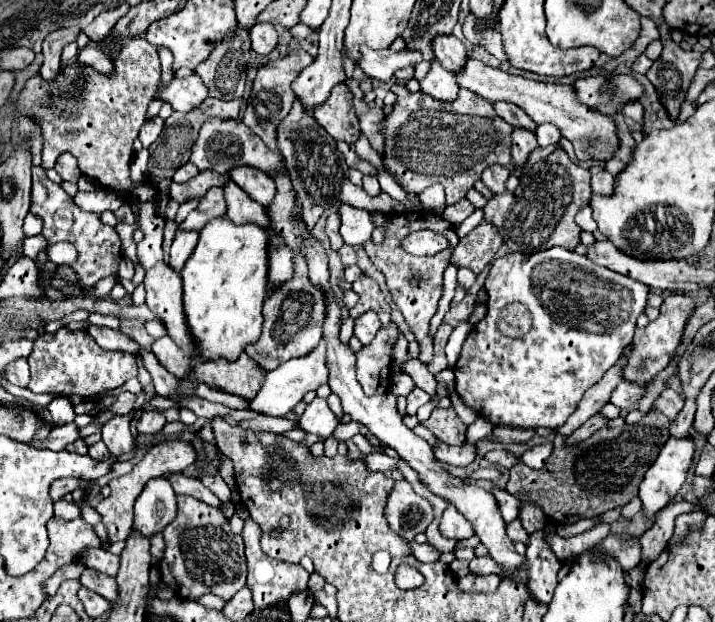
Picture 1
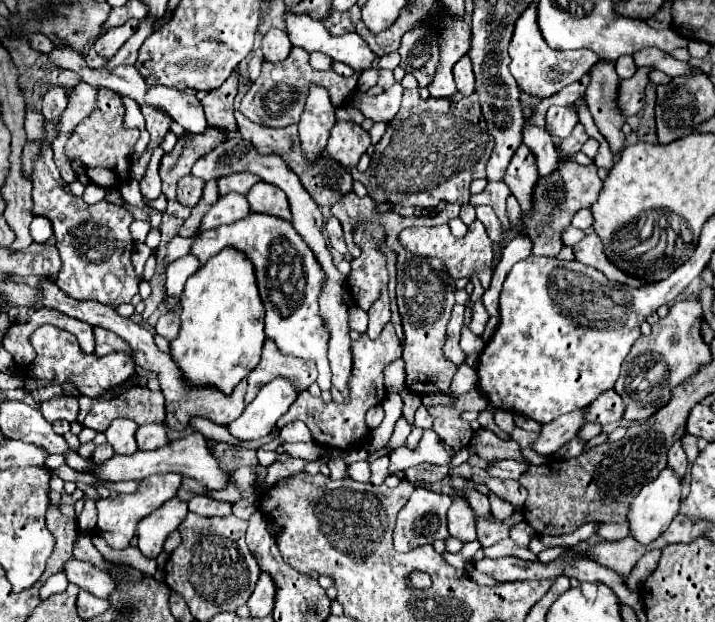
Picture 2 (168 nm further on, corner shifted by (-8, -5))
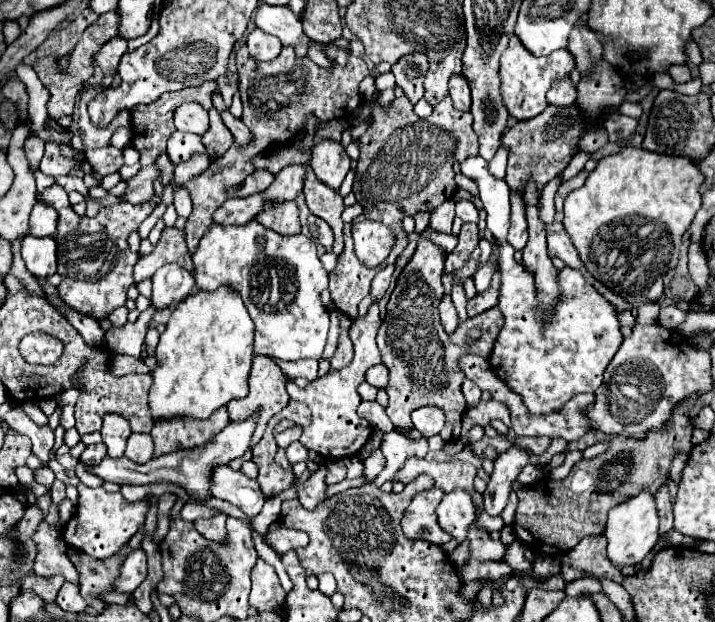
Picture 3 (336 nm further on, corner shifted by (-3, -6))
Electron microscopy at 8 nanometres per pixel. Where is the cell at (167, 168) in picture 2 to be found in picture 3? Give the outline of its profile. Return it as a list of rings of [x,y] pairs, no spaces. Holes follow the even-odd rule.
[[[157,164],[141,168],[137,176],[133,176],[131,180],[127,180],[129,190],[127,190],[127,194],[123,198],[127,202],[131,202],[131,204],[151,202],[155,198],[155,188],[153,188],[155,178],[161,178],[161,170],[159,170]]]

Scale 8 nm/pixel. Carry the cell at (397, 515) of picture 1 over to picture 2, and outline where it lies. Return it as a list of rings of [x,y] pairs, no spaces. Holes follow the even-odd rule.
[[[418,487],[410,501],[398,513],[396,529],[394,529],[394,549],[396,551],[412,551],[426,543],[434,543],[436,539],[448,539],[450,533],[446,529],[446,511],[452,503],[450,495],[438,493],[432,487]]]

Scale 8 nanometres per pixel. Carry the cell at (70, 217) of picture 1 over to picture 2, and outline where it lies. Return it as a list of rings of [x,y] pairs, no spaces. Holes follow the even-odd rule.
[[[26,107],[27,140],[43,145],[39,158],[32,169],[32,199],[34,199],[34,215],[44,215],[52,221],[56,247],[62,259],[62,271],[58,273],[56,285],[72,299],[92,299],[102,305],[118,307],[122,303],[130,303],[130,299],[138,293],[140,277],[134,271],[130,261],[134,239],[130,235],[132,213],[126,207],[112,205],[108,201],[100,201],[96,205],[84,203],[80,197],[74,197],[68,183],[62,181],[58,167],[54,165],[53,150],[50,144],[44,144],[46,136],[44,117],[40,111]]]

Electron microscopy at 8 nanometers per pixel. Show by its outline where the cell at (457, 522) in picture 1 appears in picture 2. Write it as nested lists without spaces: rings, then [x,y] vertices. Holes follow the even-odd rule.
[[[452,497],[452,505],[448,509],[448,531],[464,543],[476,539],[476,517],[468,501],[462,497]]]

